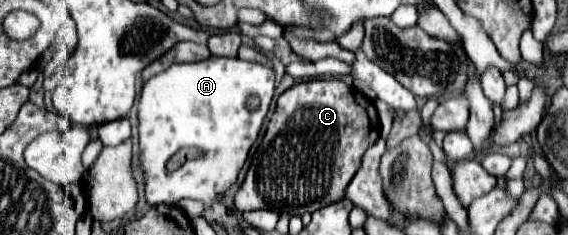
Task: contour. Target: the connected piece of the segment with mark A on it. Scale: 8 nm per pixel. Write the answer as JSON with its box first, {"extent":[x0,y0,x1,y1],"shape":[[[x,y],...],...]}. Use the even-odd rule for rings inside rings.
{"extent":[137,57,275,207],"shape":[[[209,57],[197,63],[171,65],[163,73],[149,79],[139,97],[137,117],[139,117],[139,165],[145,179],[145,199],[151,207],[157,203],[175,205],[181,199],[189,198],[205,205],[215,205],[224,198],[225,192],[237,180],[241,167],[247,161],[249,149],[253,147],[263,119],[269,111],[269,103],[273,99],[275,89],[275,73],[271,67],[263,63],[249,63],[237,57]],[[249,95],[259,95],[261,105],[257,111],[247,111],[245,101]],[[183,147],[201,147],[203,151],[199,159],[186,161],[179,169],[168,173],[165,169],[167,161]]]}

